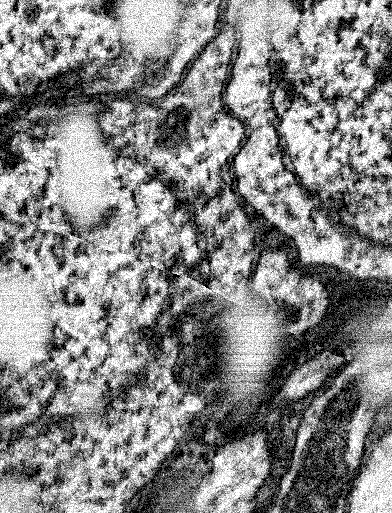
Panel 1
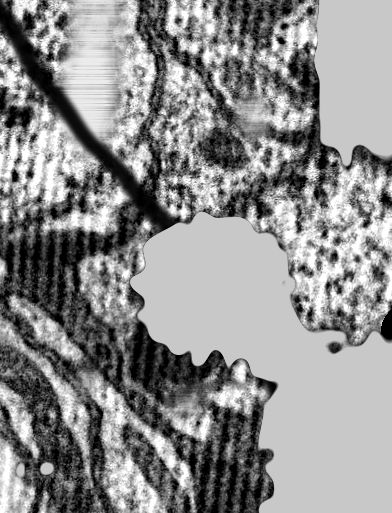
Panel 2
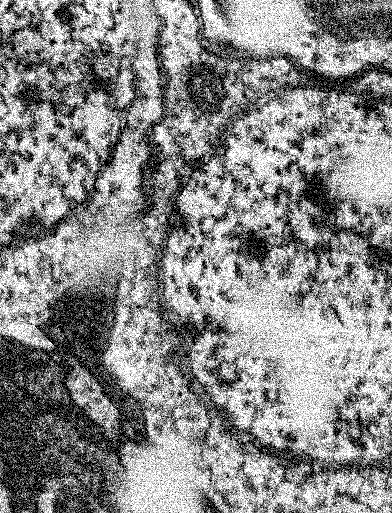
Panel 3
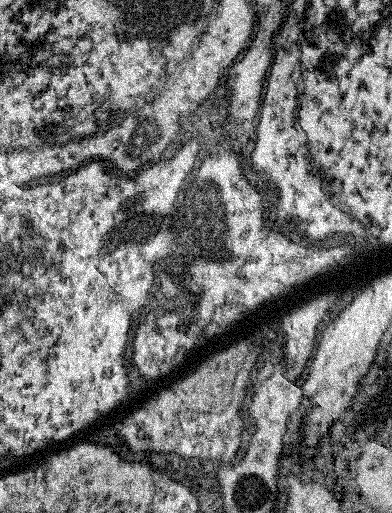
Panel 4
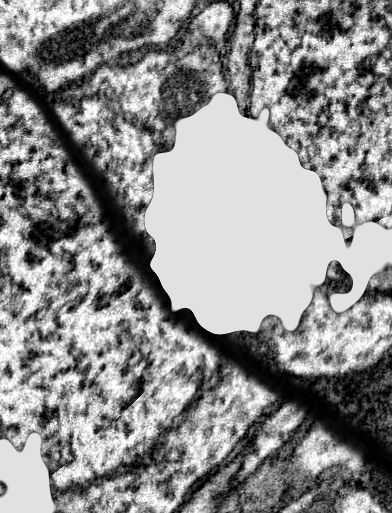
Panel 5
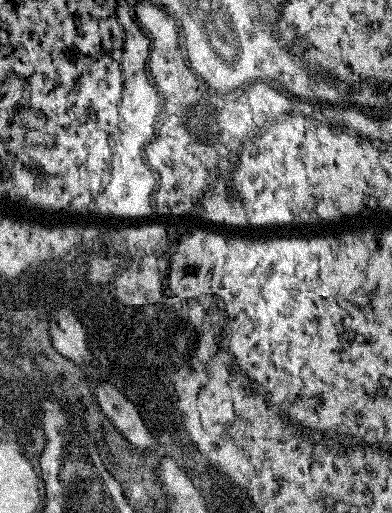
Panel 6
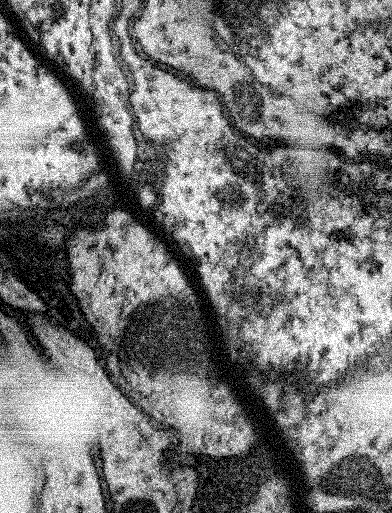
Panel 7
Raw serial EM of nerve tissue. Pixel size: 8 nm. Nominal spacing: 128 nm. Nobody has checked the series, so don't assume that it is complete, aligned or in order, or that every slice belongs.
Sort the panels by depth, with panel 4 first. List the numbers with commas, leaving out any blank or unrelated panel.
4, 7, 2, 1, 6, 3, 5

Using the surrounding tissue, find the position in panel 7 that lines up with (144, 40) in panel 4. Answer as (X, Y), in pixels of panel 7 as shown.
(259, 21)

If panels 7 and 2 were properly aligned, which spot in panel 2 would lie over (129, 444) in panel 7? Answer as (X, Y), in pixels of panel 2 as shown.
(122, 445)

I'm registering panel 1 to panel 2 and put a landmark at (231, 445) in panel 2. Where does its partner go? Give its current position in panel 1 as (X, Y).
(165, 453)

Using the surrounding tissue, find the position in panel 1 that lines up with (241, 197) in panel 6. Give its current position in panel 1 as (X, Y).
(147, 181)

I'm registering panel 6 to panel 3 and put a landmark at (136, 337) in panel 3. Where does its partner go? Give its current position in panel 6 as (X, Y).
(163, 331)

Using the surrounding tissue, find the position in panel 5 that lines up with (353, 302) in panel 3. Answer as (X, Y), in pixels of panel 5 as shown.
(58, 287)

